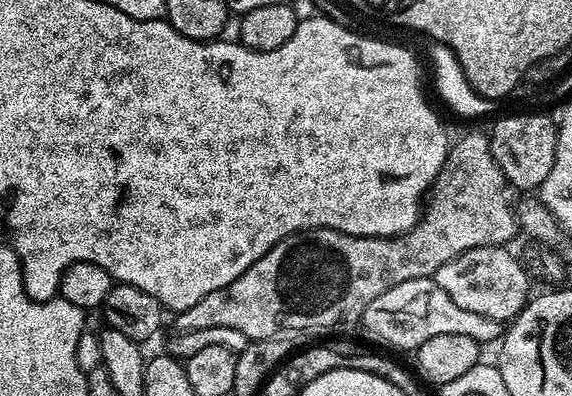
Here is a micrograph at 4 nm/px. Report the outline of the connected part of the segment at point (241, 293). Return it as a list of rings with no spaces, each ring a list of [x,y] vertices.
[[[473,130],[470,134],[463,135],[458,142],[456,139],[450,145],[449,154],[445,157],[443,168],[427,191],[427,201],[424,203],[423,213],[406,234],[397,234],[393,238],[368,238],[367,236],[351,236],[338,230],[298,230],[296,234],[279,240],[279,244],[275,244],[266,254],[259,256],[259,260],[255,260],[255,264],[251,264],[251,268],[247,268],[247,272],[243,272],[243,276],[239,276],[239,280],[231,280],[231,284],[227,284],[227,288],[218,288],[215,292],[207,292],[207,296],[203,296],[203,300],[199,300],[199,304],[191,304],[191,308],[180,311],[176,315],[176,329],[182,331],[198,330],[199,328],[236,328],[238,332],[243,332],[243,336],[254,340],[271,338],[281,331],[304,330],[306,335],[313,336],[313,334],[323,333],[324,330],[333,330],[336,326],[358,325],[361,322],[361,313],[365,311],[367,304],[371,304],[371,300],[375,300],[375,296],[383,296],[383,292],[387,292],[387,288],[395,288],[395,284],[403,284],[403,280],[433,278],[437,270],[443,268],[443,264],[447,264],[447,260],[455,260],[455,256],[459,256],[471,248],[505,246],[509,244],[509,241],[516,234],[519,234],[519,223],[515,213],[515,206],[514,203],[509,203],[509,193],[511,193],[511,190],[506,183],[505,173],[499,168],[499,164],[495,164],[495,156],[491,152],[488,133],[482,132],[480,134],[479,131]]]

